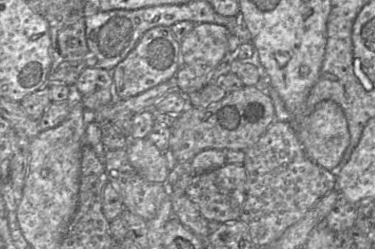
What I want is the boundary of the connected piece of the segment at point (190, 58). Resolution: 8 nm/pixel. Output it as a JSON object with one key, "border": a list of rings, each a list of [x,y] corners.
{"border":[[[196,23],[193,29],[180,41],[178,70],[174,76],[176,90],[184,95],[196,92],[209,83],[210,74],[217,65],[229,60],[228,38],[231,33],[220,24]]]}

